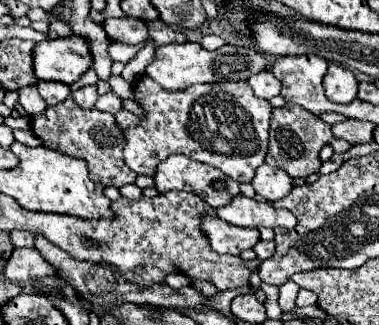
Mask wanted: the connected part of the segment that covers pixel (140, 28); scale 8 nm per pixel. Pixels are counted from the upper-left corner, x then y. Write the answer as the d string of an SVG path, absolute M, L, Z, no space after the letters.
M108 18L104 28L112 40L122 44L140 44L148 38L148 26L144 20L136 18Z

